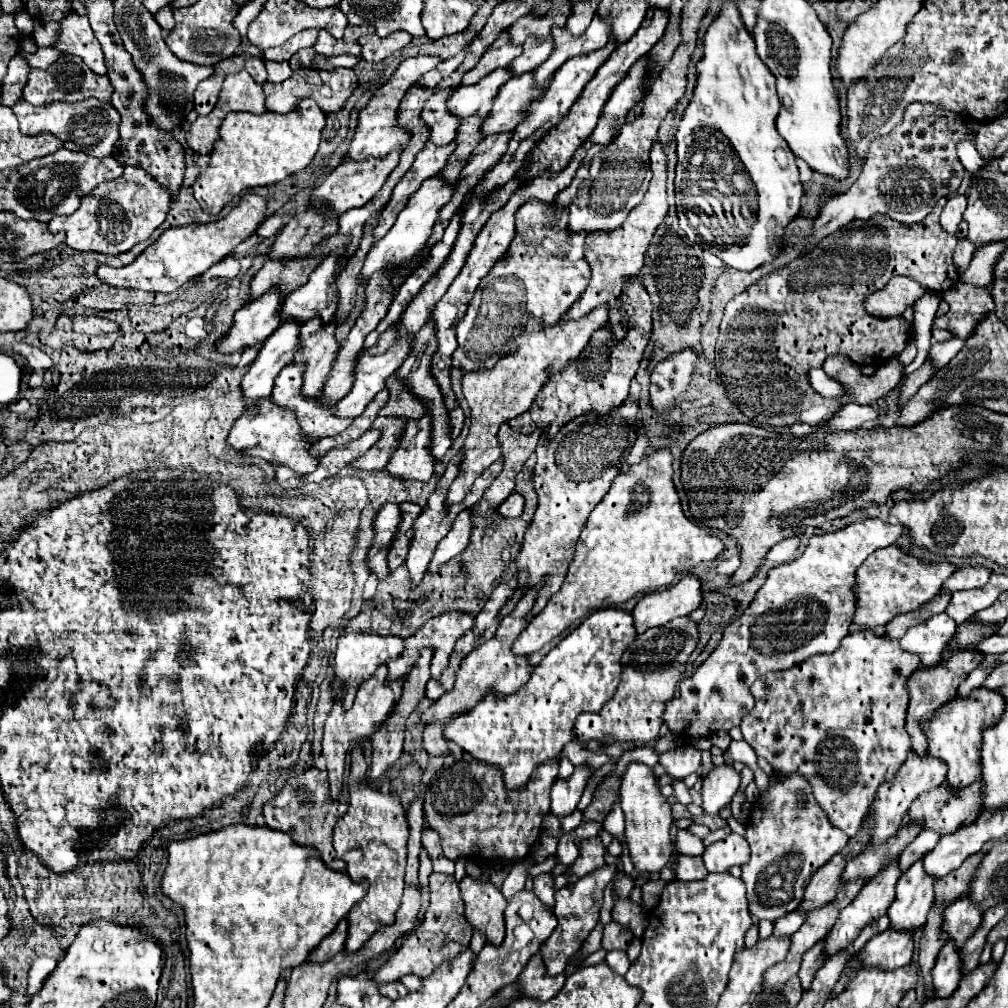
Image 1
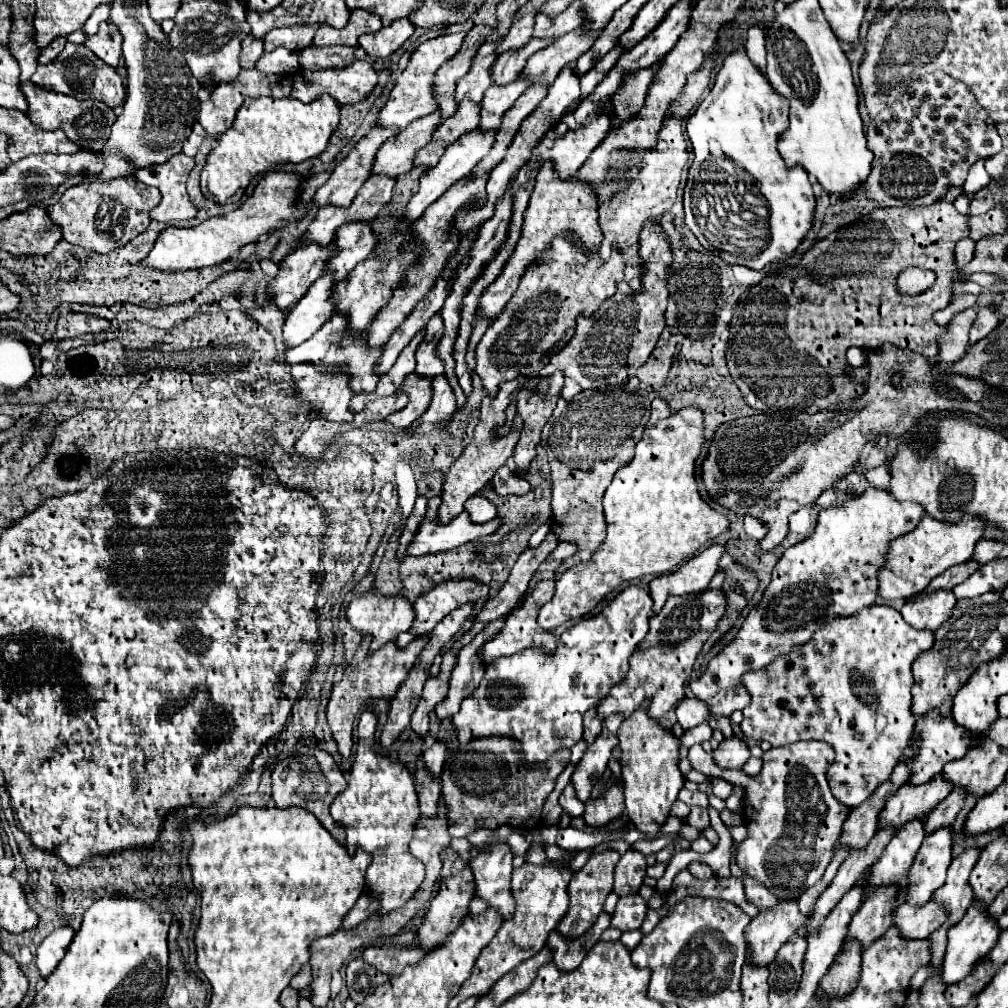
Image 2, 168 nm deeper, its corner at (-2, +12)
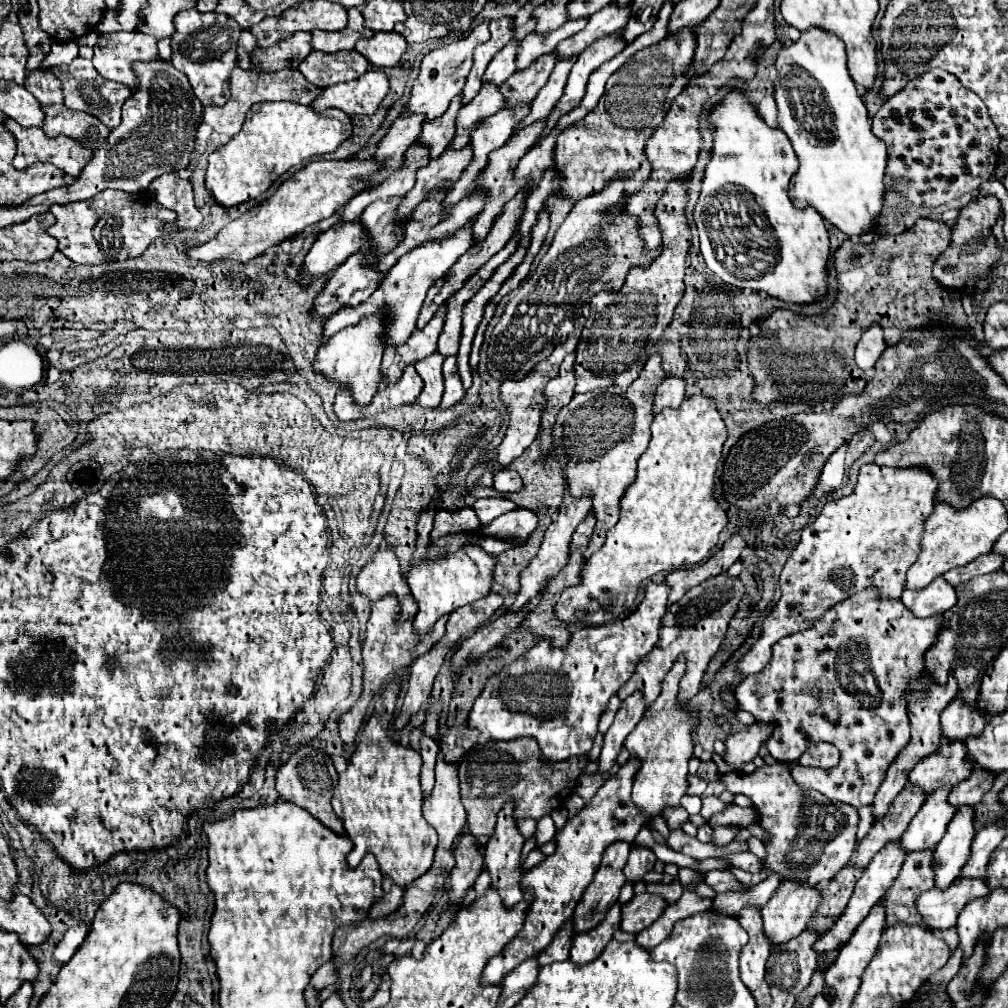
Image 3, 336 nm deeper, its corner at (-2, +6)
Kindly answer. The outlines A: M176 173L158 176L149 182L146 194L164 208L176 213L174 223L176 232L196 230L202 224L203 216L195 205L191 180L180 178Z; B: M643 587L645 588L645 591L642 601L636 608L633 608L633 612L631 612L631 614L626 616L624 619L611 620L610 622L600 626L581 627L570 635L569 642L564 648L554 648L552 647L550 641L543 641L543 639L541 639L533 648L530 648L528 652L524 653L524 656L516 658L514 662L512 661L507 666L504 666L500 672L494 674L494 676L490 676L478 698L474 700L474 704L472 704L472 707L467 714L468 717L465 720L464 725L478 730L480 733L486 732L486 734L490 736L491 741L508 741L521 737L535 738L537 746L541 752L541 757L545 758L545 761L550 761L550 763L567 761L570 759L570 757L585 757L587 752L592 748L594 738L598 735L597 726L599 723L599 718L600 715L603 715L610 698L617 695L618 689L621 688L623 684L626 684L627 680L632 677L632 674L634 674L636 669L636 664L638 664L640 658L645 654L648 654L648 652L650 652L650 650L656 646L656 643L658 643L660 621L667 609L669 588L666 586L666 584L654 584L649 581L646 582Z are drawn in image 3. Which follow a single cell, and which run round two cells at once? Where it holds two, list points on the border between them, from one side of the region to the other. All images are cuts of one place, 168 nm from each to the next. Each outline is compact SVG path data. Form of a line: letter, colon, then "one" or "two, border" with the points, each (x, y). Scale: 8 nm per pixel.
A: one
B: one

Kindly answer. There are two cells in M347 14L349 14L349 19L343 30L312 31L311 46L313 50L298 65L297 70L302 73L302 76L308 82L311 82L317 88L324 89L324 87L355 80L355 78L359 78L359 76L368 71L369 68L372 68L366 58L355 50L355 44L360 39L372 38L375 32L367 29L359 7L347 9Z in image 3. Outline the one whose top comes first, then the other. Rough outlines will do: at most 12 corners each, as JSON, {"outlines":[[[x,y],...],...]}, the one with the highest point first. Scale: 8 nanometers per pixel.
{"outlines":[[[359,7],[347,9],[343,30],[312,31],[313,50],[352,50],[372,38]],[[355,49],[311,50],[297,70],[324,89],[372,66]]]}

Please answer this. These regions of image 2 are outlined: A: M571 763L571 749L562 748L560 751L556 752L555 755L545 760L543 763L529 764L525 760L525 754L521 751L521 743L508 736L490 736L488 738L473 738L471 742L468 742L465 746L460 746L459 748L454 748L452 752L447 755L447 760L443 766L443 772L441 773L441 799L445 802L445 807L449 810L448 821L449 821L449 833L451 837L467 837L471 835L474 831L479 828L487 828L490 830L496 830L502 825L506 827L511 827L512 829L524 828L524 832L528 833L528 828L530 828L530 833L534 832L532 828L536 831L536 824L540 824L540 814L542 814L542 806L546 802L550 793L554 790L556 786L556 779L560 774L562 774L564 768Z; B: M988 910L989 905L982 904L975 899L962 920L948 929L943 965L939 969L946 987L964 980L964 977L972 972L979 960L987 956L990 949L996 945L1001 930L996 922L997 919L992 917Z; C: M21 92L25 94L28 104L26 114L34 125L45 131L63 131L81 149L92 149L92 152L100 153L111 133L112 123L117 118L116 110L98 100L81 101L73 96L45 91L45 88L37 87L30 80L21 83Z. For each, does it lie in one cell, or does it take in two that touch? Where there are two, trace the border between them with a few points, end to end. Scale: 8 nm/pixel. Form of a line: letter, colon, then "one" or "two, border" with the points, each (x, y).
A: one
B: one
C: one

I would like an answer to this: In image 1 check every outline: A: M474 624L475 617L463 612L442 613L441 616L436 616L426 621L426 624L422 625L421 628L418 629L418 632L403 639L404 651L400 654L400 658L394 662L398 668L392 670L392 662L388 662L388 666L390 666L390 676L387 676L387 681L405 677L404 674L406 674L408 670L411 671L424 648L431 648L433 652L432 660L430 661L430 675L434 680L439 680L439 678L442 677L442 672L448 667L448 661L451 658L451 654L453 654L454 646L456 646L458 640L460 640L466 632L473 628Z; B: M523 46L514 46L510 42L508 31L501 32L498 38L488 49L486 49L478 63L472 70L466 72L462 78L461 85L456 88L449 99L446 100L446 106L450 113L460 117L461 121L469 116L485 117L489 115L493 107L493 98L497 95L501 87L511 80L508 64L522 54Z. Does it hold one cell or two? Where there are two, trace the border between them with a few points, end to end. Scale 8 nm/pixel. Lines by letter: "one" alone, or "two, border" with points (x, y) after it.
A: one
B: two, border (507, 68), (493, 69), (476, 82), (469, 85), (460, 85)

